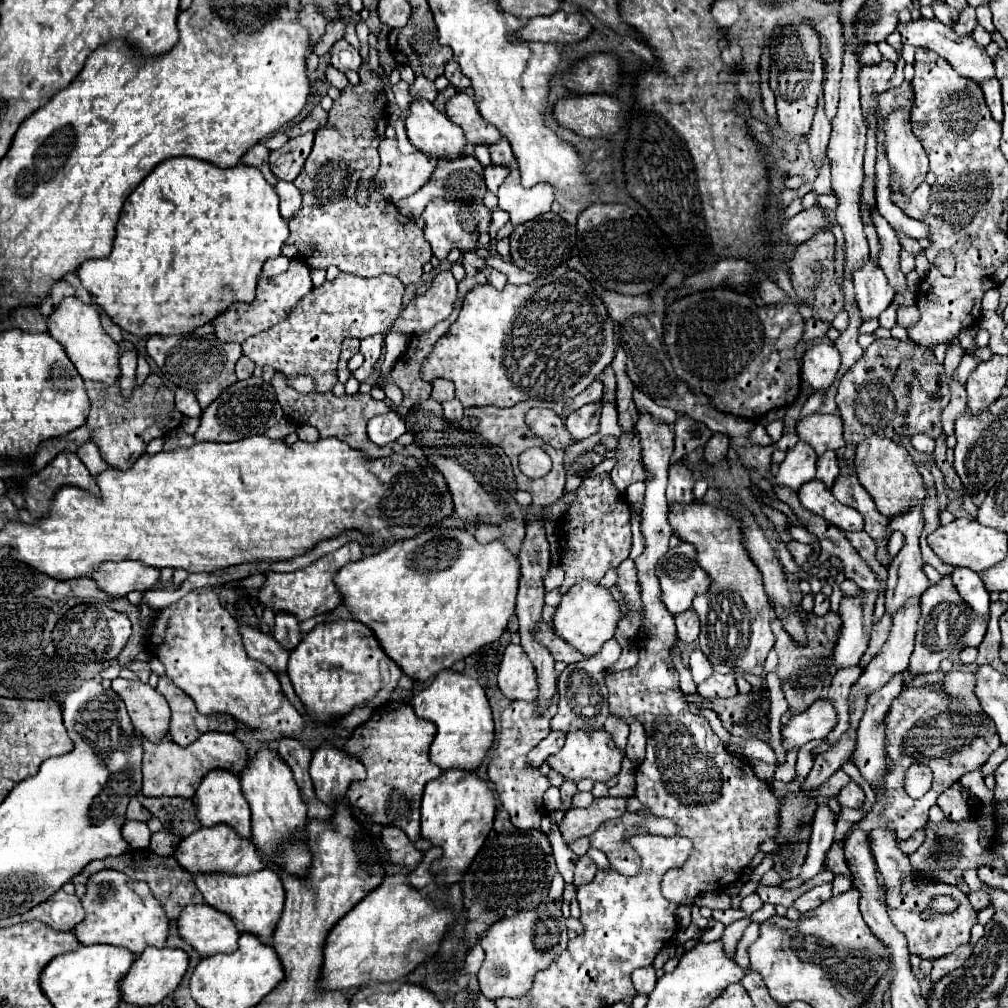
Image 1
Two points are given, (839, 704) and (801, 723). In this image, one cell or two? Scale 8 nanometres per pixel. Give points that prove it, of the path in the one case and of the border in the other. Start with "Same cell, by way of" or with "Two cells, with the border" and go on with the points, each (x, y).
Two cells, with the border (826, 739), (828, 734), (838, 725), (836, 709), (827, 699)

